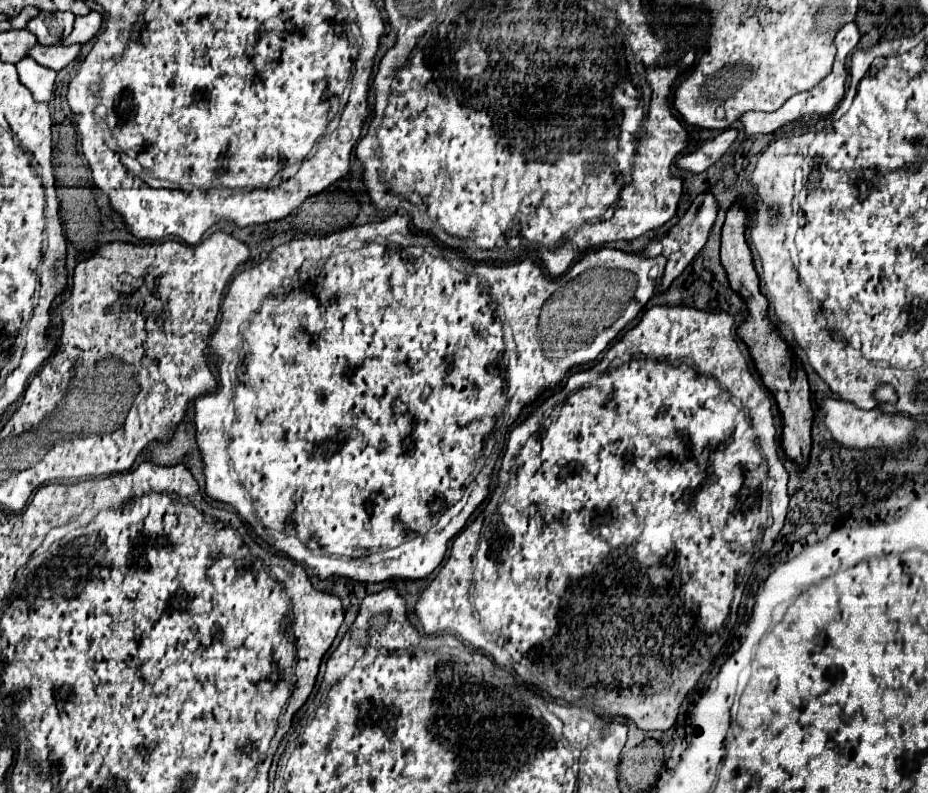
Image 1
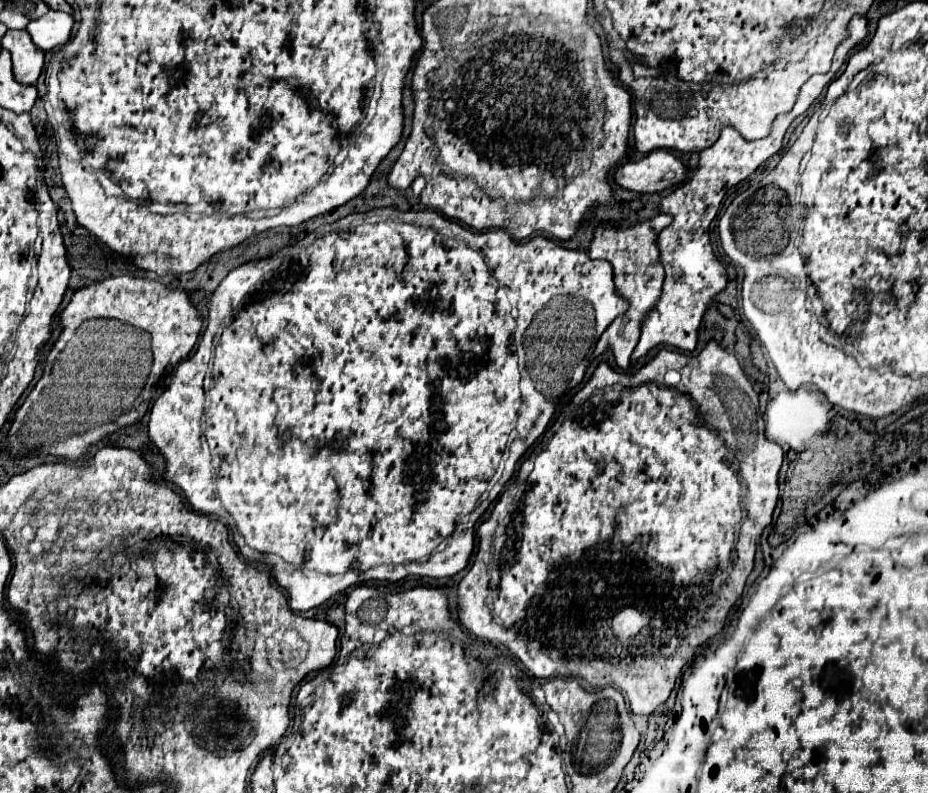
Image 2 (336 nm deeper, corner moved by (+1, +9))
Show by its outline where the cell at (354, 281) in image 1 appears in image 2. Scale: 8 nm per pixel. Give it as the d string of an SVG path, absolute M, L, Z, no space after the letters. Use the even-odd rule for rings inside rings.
M379 208L379 210L365 212L365 214L349 214L341 220L337 220L335 224L327 224L327 226L319 228L317 232L309 234L305 240L301 240L293 246L295 248L287 246L287 248L271 254L268 258L253 260L253 262L245 264L251 270L247 281L254 282L252 279L254 273L260 275L259 280L255 284L251 284L249 292L245 294L245 298L241 298L239 304L235 304L231 314L225 314L225 320L223 320L225 325L222 330L219 328L219 330L203 332L197 350L179 364L173 382L155 400L155 404L151 408L151 418L149 418L149 438L161 450L161 454L167 458L167 470L163 476L167 482L171 483L163 480L161 475L166 465L162 455L159 466L155 466L154 469L155 480L158 479L159 482L168 484L174 491L177 491L176 486L179 486L183 490L183 494L187 496L187 502L191 504L193 510L223 522L230 532L232 531L233 541L238 552L241 552L247 560L265 560L267 564L271 564L275 580L279 582L279 586L283 586L289 592L289 606L293 610L309 610L309 608L317 606L319 602L313 602L315 598L309 598L309 596L321 596L321 594L313 594L313 580L305 580L305 574L301 570L289 572L287 570L289 566L285 562L289 562L297 568L309 568L309 570L327 572L327 574L345 574L347 570L351 570L351 574L347 574L347 578L345 578L347 580L345 586L349 586L351 580L353 580L351 584L359 582L361 574L367 580L389 580L389 582L397 582L409 574L429 576L429 578L455 576L457 572L461 572L467 566L469 556L473 552L473 532L475 532L477 520L483 516L483 512L489 508L489 504L493 500L497 500L501 488L511 478L511 466L515 466L515 460L545 432L545 428L555 412L555 406L559 404L553 400L567 396L583 380L589 358L595 350L595 342L619 314L625 314L627 300L619 298L619 294L615 290L613 266L607 264L605 260L587 258L587 254L583 250L567 250L567 248L559 246L553 238L547 238L547 236L533 236L527 242L515 244L503 230L475 232L463 228L461 224L457 224L453 220L443 218L439 212L433 212L433 210L399 212L393 208ZM421 226L425 226L425 228L421 228ZM509 290L519 294L519 302L515 306L511 304ZM232 318L233 322L231 322ZM431 328L433 328L433 332L431 332ZM455 342L457 342L457 348L455 348ZM515 342L519 342L523 374L529 374L529 378L533 380L533 386L537 386L537 394L541 392L541 396L545 396L545 406L543 406L543 400L533 400L535 396L531 396L531 400L525 398L527 402L523 400L523 406L519 408L521 394L519 394L519 368L517 368ZM209 358L211 358L210 361ZM451 378L461 378L461 382L451 388ZM271 386L273 386L273 392L271 392ZM439 388L441 388L441 394L439 394ZM517 410L521 410L519 412L519 430L516 430L515 427ZM531 422L535 422L535 426L531 426ZM512 433L515 433L515 436L510 438ZM509 443L511 443L511 454ZM505 444L507 444L506 447ZM508 457L509 460L507 460ZM499 458L501 458L500 462ZM506 460L507 464L505 464ZM497 464L499 464L498 467ZM215 470L219 494L215 490ZM489 478L491 479L489 480ZM492 488L493 490L491 490ZM485 490L487 491L485 492ZM490 490L491 492L489 492ZM483 492L485 493L483 494ZM481 494L483 495L481 496ZM219 496L223 500L223 506L219 502ZM485 498L487 500L483 500ZM481 500L483 502L480 502ZM471 510L473 511L471 512ZM467 512L471 512L471 518L469 518L469 514L465 515ZM235 522L237 522L237 526L245 526L245 535L242 536ZM453 530L455 530L455 534L451 534ZM449 534L453 538L447 538ZM251 548L255 550L251 550ZM257 551L267 552L267 554L259 554ZM434 551L436 551L435 554L431 554ZM269 552L279 554L285 562L281 562L279 556L273 556ZM429 554L431 554L431 558L429 558ZM399 564L403 564L403 566L399 566ZM383 566L393 566L395 570L389 570ZM369 570L379 570L379 572L369 572Z

